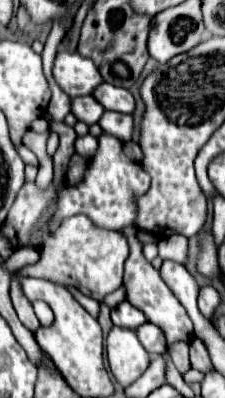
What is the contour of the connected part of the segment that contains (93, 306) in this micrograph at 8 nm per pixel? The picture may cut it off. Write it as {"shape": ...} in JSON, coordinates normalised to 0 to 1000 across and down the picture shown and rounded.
{"shape":[[[289,719],[289,724],[324,739],[324,749],[333,749],[333,754],[351,754],[351,759],[360,759],[360,764],[369,764],[369,769],[378,769],[378,774],[387,774],[422,799],[431,799],[431,789],[440,789],[440,759],[431,759],[431,754],[413,754],[413,749],[378,744],[369,734],[351,734],[351,729],[342,729],[342,724],[324,724],[324,719]]]}

